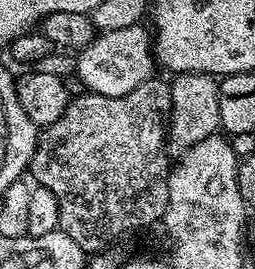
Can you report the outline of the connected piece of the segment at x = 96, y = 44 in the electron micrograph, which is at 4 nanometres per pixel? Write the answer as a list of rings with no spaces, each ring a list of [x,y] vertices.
[[[143,23],[97,35],[76,57],[77,79],[80,78],[89,93],[104,97],[122,97],[130,93],[142,82],[150,80],[156,70],[154,40]]]

